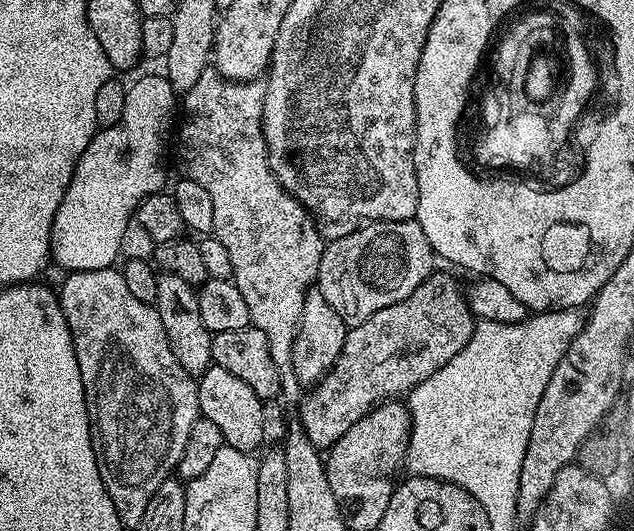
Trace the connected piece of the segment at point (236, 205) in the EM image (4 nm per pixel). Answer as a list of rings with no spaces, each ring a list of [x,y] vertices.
[[[208,70],[201,74],[201,78],[197,78],[197,83],[185,93],[181,100],[181,123],[179,128],[179,152],[183,155],[183,172],[182,175],[188,180],[197,182],[200,186],[205,186],[209,198],[213,202],[213,236],[214,239],[221,242],[221,246],[225,246],[225,250],[229,254],[229,262],[233,262],[232,277],[237,286],[237,290],[241,290],[241,294],[245,298],[246,304],[249,305],[249,318],[251,319],[251,327],[261,330],[265,333],[265,338],[269,338],[269,352],[273,354],[273,362],[277,366],[277,370],[281,374],[281,396],[287,399],[292,406],[298,405],[301,400],[301,385],[297,374],[293,370],[293,342],[297,338],[297,330],[301,322],[301,310],[305,310],[305,298],[307,293],[311,291],[316,283],[319,275],[319,260],[323,257],[325,241],[319,234],[319,225],[315,222],[314,215],[308,213],[307,209],[290,196],[286,190],[279,185],[278,178],[273,174],[271,163],[267,160],[267,143],[263,137],[263,103],[265,102],[265,87],[259,80],[226,80],[224,76],[220,76],[214,70]]]

